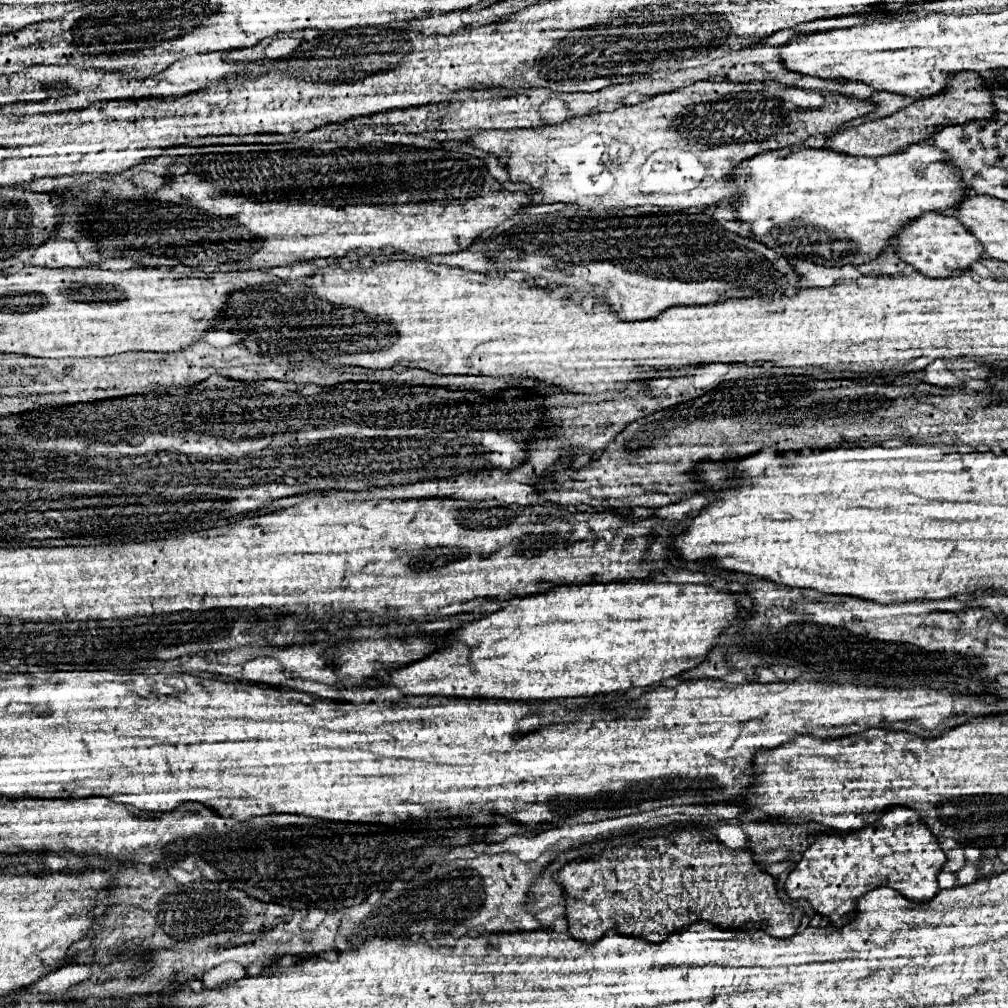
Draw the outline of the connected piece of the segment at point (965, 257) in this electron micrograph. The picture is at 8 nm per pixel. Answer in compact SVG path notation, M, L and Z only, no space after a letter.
M928 212L926 216L910 222L896 238L896 254L906 264L914 266L918 272L930 278L944 278L944 276L956 276L958 272L968 270L974 262L982 260L984 246L970 234L970 230L958 222L954 216Z

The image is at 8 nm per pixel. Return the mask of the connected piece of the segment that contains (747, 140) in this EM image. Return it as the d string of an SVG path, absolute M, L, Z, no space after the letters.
M696 82L676 92L652 96L636 106L570 118L554 126L530 130L480 130L470 142L484 152L508 156L510 162L506 168L512 182L522 182L532 190L540 190L536 194L544 194L544 204L564 202L606 210L644 204L708 208L736 194L736 186L728 182L728 172L742 160L750 160L782 146L800 144L814 134L834 134L844 122L866 116L876 108L870 100L858 100L840 92L824 92L822 96L828 96L822 108L804 110L782 100L782 84Z

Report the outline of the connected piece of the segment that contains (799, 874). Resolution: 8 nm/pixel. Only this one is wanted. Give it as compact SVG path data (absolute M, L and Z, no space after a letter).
M890 808L886 816L882 816L878 822L858 832L836 832L836 834L816 834L816 836L818 836L816 842L808 846L808 850L802 854L802 860L790 872L784 888L792 900L800 900L800 898L808 900L812 910L818 912L820 916L826 916L836 928L850 922L856 916L854 912L856 900L874 888L888 886L898 890L908 900L916 900L916 902L928 902L940 890L936 876L946 864L946 854L942 852L930 828L924 822L920 822L920 816L916 810Z

